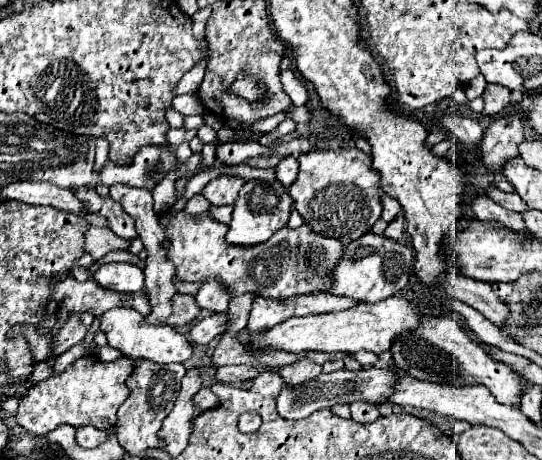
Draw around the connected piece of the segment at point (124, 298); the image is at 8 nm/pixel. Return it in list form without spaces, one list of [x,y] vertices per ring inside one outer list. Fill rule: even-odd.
[[[68,275],[64,281],[54,279],[52,295],[58,301],[58,305],[70,313],[88,311],[98,317],[114,307],[132,307],[132,309],[140,311],[142,315],[150,315],[150,311],[152,311],[150,301],[144,291],[116,293],[116,291],[96,285],[96,281],[92,281],[92,279],[86,283],[80,283],[72,275]]]

